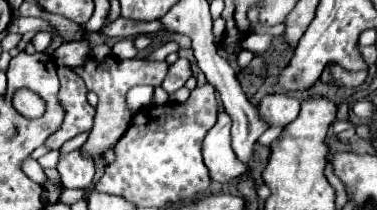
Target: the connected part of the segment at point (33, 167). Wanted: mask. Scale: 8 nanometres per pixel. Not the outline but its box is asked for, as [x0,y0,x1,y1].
[22,157,47,184]

